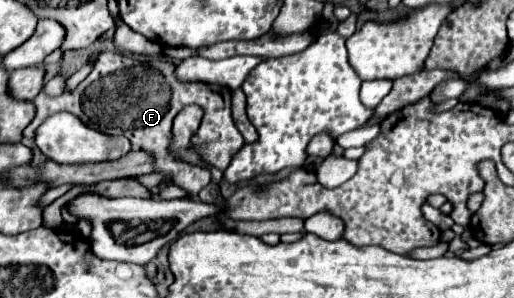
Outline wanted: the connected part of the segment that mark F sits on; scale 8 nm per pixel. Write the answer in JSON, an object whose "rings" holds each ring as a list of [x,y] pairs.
{"rings":[[[118,51],[100,53],[92,73],[74,91],[56,97],[46,95],[44,91],[38,93],[38,97],[34,99],[36,115],[32,123],[24,129],[24,137],[32,139],[46,117],[60,111],[68,111],[92,129],[112,135],[120,133],[128,137],[132,149],[144,149],[148,153],[154,153],[154,157],[158,157],[158,173],[170,177],[170,183],[184,187],[188,191],[188,197],[194,199],[200,190],[210,183],[209,170],[200,165],[190,165],[180,159],[174,159],[168,151],[172,143],[172,121],[182,111],[182,107],[196,103],[204,109],[202,125],[192,135],[190,143],[196,145],[204,161],[218,167],[220,171],[224,171],[226,165],[230,165],[232,157],[238,153],[238,149],[242,149],[244,139],[230,115],[230,89],[210,83],[182,83],[172,73],[172,61],[164,59],[166,57],[122,55]]]}

